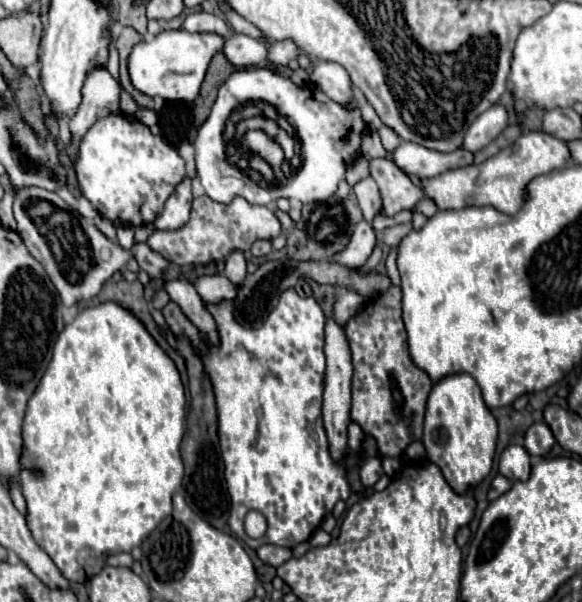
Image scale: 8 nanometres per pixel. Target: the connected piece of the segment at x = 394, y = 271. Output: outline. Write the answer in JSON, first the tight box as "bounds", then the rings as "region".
{"bounds":[385,248,401,286],"region":[[[392,248],[388,257],[386,258],[385,267],[386,273],[391,279],[392,285],[399,286],[401,282],[400,273],[396,264],[397,249]]]}

